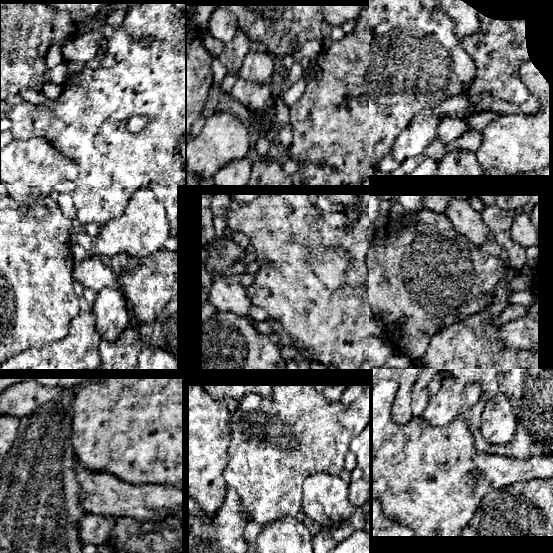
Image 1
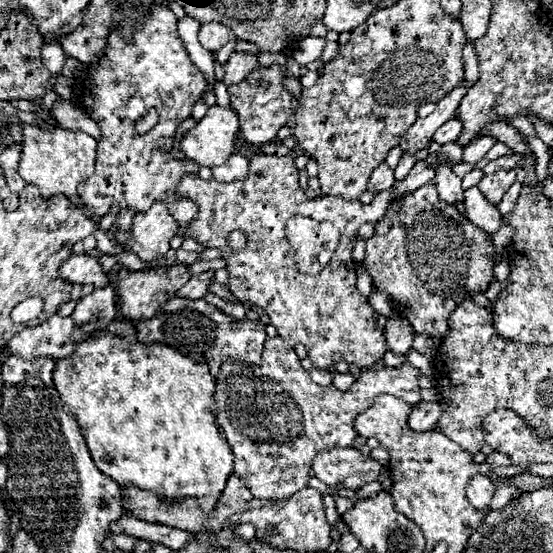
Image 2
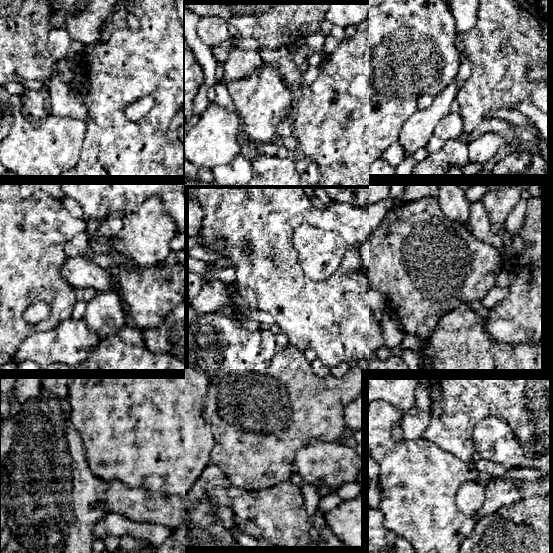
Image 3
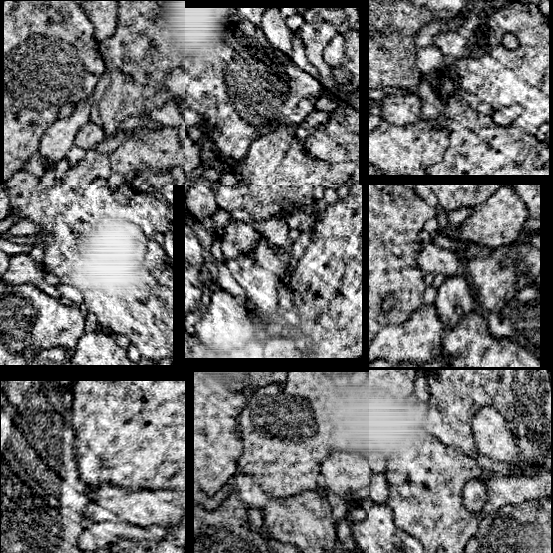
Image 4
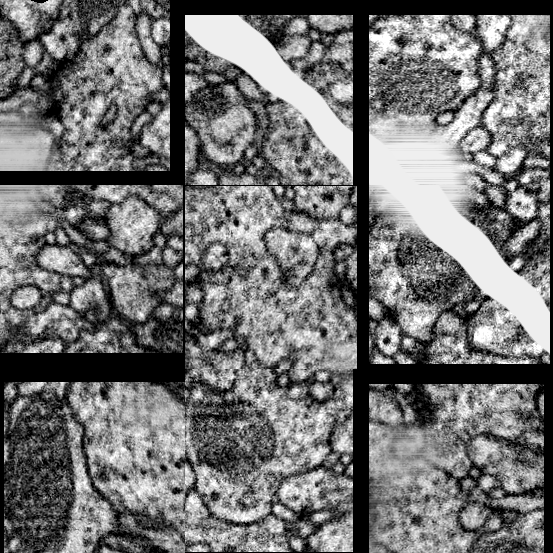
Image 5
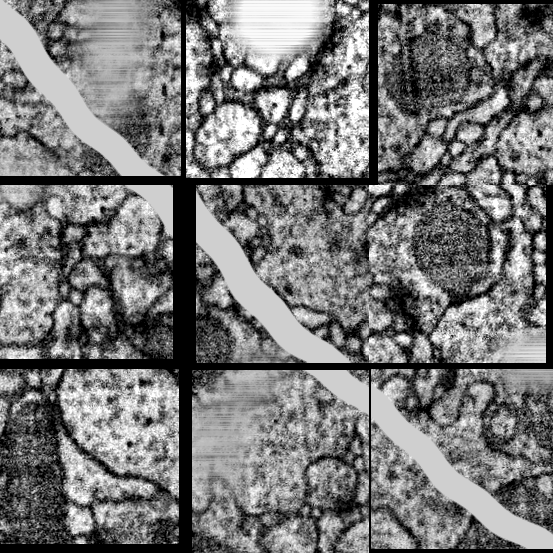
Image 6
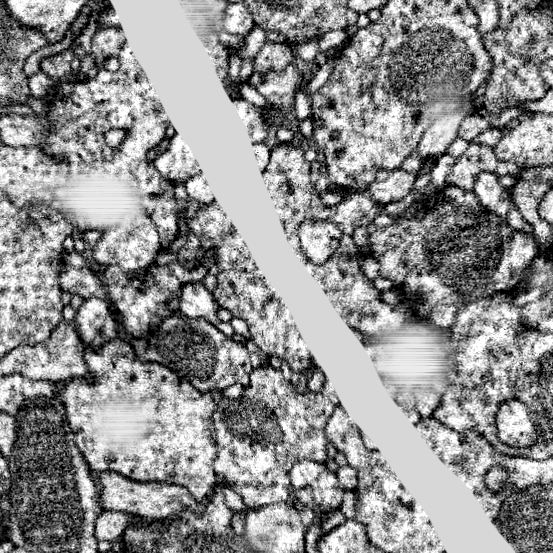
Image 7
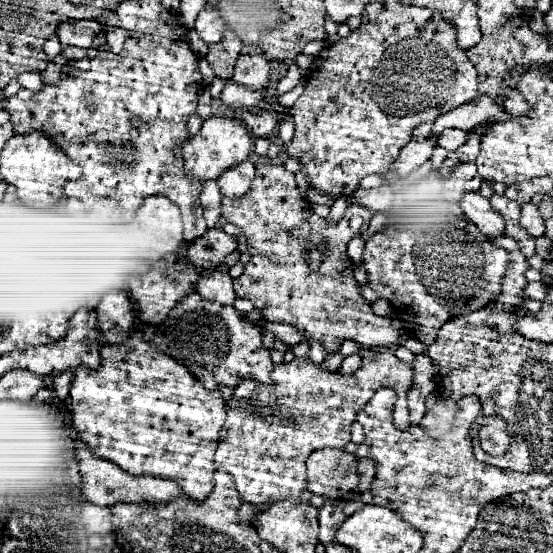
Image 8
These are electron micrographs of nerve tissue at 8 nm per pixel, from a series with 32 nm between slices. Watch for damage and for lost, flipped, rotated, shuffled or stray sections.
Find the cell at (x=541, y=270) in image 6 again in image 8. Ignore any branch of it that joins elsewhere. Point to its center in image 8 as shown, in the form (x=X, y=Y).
(x=536, y=291)

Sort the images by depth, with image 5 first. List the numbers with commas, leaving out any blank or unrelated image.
5, 2, 3, 4, 7, 1, 8, 6

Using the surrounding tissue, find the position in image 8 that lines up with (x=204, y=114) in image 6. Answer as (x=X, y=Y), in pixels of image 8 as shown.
(x=192, y=132)

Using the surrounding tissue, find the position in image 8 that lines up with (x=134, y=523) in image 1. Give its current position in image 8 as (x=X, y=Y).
(x=135, y=514)

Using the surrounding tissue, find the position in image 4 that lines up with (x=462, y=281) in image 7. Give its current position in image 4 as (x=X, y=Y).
(x=254, y=116)

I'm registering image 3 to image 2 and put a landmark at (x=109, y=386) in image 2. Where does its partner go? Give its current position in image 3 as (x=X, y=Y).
(x=118, y=399)

